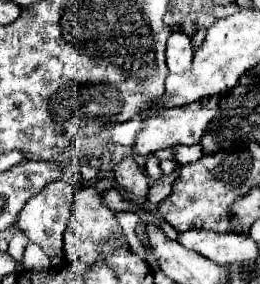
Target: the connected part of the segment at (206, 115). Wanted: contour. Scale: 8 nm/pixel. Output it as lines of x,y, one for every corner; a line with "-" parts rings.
218,106
216,108
200,108
200,110
194,110
194,112
188,110
188,108
170,108
158,118
148,118
136,134
136,140
132,144
132,152
136,156
148,156
148,154
154,154
158,150
172,148
172,146
198,144
200,138
210,130
210,124
216,120
218,112
220,112

